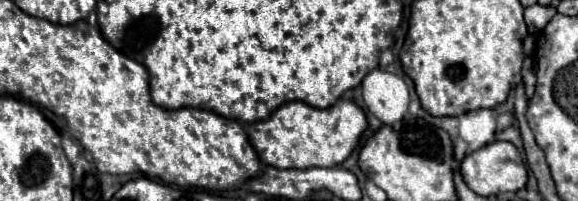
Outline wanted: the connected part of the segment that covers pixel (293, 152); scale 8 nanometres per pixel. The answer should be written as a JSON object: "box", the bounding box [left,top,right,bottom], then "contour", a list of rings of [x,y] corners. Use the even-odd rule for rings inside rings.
{"box":[247,98,367,168],"contour":[[[341,98],[335,106],[317,110],[305,102],[289,102],[277,108],[267,120],[247,126],[249,140],[259,158],[275,168],[333,168],[347,160],[367,130],[365,112],[353,102]]]}

